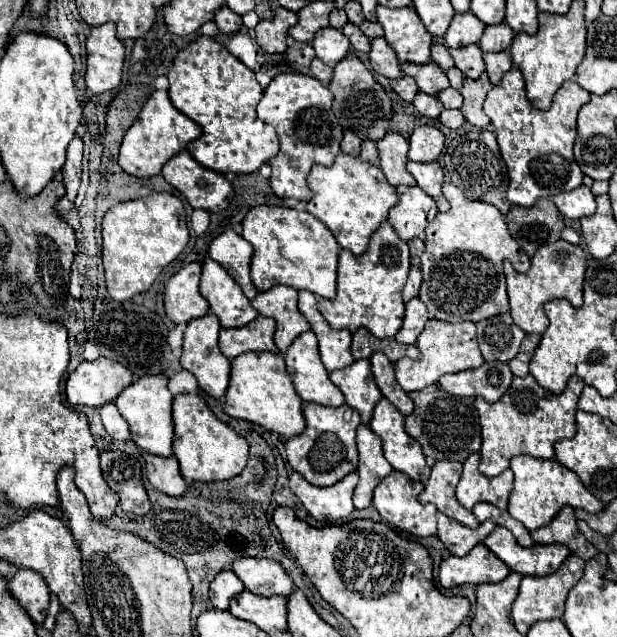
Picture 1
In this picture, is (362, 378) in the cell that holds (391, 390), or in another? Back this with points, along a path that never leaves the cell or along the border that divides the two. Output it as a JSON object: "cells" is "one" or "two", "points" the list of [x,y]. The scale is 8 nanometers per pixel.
{"cells":"two","points":[[369,359],[374,379],[376,380],[376,383],[378,384],[378,387],[380,388],[380,391],[382,392],[383,396]]}

